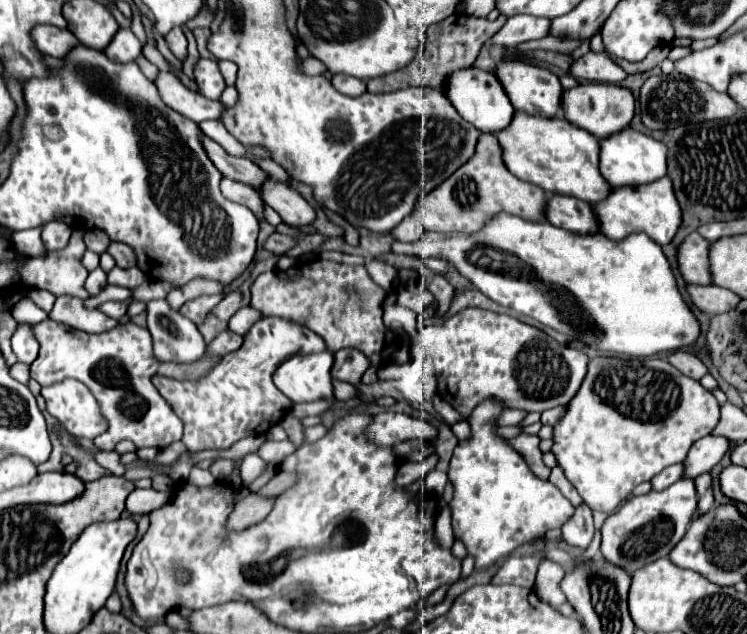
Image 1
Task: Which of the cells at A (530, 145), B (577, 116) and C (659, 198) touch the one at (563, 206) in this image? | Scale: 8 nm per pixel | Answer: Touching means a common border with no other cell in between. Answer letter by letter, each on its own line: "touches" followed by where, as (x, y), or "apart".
A: touches (573, 197)
B: apart
C: touches (598, 219)

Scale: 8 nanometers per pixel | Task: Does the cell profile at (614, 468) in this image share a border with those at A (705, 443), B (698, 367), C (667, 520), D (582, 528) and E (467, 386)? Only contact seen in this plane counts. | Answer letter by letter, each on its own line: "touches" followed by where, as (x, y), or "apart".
A: touches (694, 443)
B: touches (680, 371)
C: touches (620, 505)
D: touches (588, 505)
E: touches (582, 383)

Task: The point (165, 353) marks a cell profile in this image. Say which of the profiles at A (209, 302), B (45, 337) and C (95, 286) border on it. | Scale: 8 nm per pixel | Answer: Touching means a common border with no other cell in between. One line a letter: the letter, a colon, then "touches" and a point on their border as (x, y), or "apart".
A: touches (187, 317)
B: touches (171, 360)
C: apart

